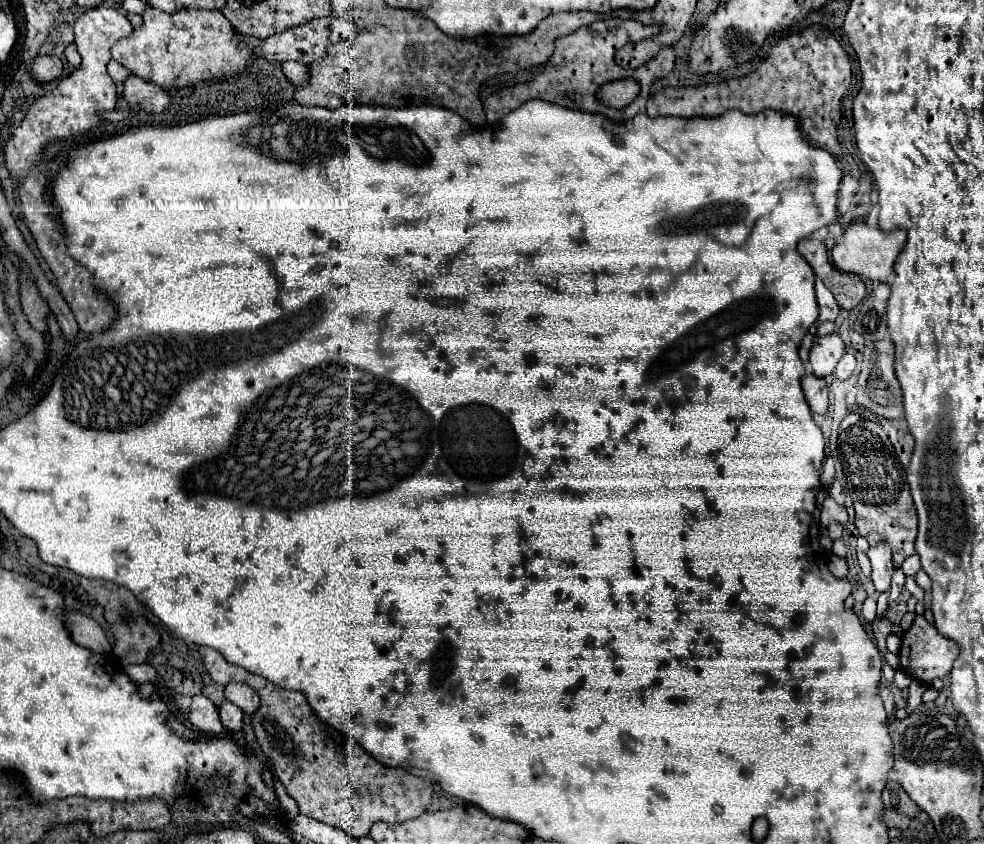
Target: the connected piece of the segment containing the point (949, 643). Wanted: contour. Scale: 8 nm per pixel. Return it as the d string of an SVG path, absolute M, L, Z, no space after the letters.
M921 614L915 616L913 626L903 634L901 638L901 650L899 650L899 670L903 670L905 674L909 674L911 678L925 682L931 686L931 682L935 678L945 678L951 672L953 660L957 658L959 648L953 640L941 636L935 626L931 626Z

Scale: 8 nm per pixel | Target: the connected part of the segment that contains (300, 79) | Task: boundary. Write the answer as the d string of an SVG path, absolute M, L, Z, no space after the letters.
M285 61L282 64L283 73L297 86L305 86L309 77L307 65L297 61Z

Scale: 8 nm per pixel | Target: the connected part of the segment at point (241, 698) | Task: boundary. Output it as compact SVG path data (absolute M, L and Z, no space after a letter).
M229 682L225 686L225 698L229 702L233 702L235 706L239 706L245 714L253 714L259 708L259 694L253 688L249 688L247 684Z

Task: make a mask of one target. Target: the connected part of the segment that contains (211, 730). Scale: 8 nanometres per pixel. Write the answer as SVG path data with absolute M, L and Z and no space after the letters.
M201 694L193 696L193 704L189 708L189 722L193 728L207 732L207 734L221 734L223 730L217 706Z

